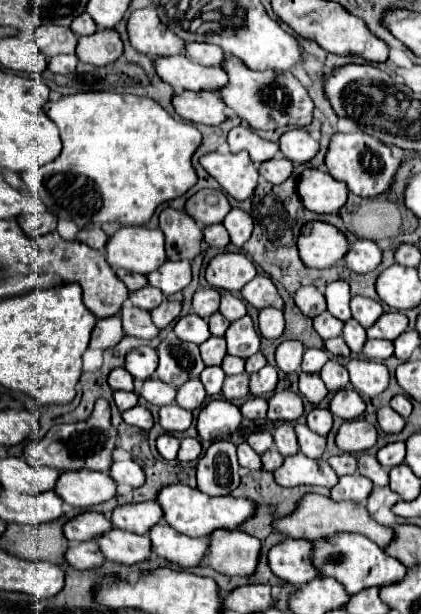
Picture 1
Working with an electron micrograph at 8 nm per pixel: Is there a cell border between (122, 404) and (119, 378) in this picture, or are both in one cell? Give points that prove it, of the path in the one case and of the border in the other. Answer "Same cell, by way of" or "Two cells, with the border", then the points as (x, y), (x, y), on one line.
Two cells, with the border (114, 391), (124, 390), (127, 392), (132, 392), (136, 390)

